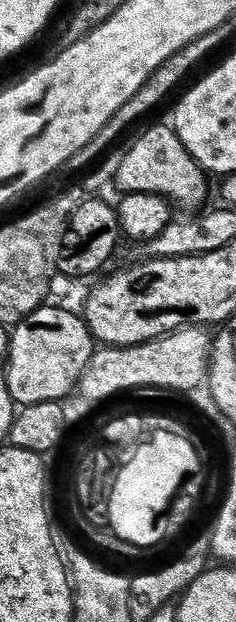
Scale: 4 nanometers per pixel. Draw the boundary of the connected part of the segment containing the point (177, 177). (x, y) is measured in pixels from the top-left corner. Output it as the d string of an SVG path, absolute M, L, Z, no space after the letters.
M164 123L144 130L131 145L125 146L124 159L116 167L112 185L122 193L158 193L175 206L183 205L186 211L194 211L206 197L206 178L195 156L185 149L171 126Z

